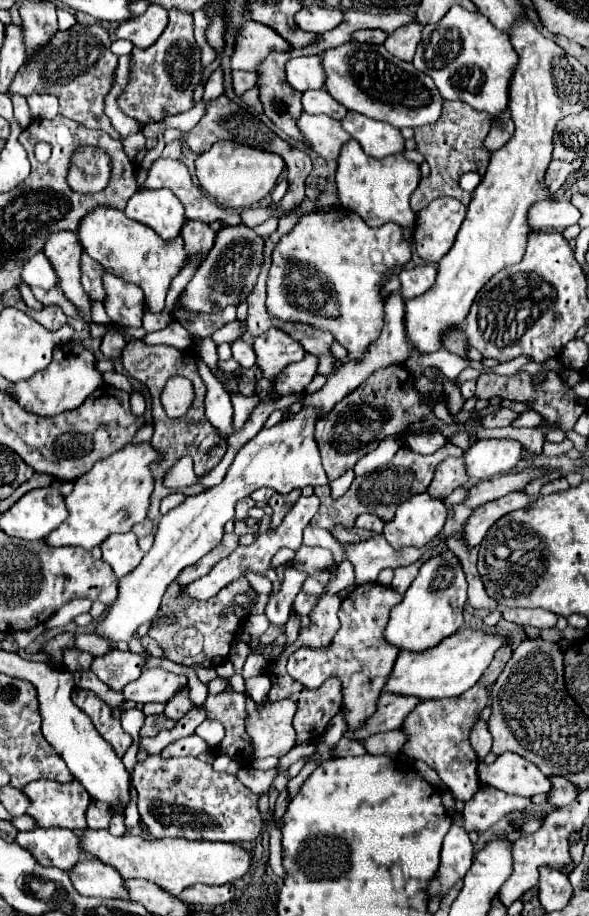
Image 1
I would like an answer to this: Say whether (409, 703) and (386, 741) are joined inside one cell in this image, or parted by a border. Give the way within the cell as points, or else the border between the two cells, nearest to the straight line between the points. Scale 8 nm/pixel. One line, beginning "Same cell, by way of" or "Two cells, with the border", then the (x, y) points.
Two cells, with the border (362, 741), (366, 740), (367, 738), (369, 738), (369, 736), (372, 736), (373, 734), (380, 734), (381, 732), (390, 732), (391, 730), (400, 729)

